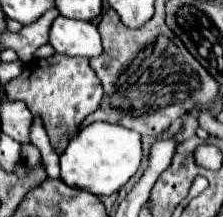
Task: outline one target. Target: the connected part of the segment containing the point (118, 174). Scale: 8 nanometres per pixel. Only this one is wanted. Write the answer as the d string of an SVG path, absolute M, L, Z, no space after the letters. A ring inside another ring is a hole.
M94 122L82 128L60 156L60 180L68 186L84 188L92 194L104 196L118 192L138 172L140 162L142 142L138 132L108 122Z

